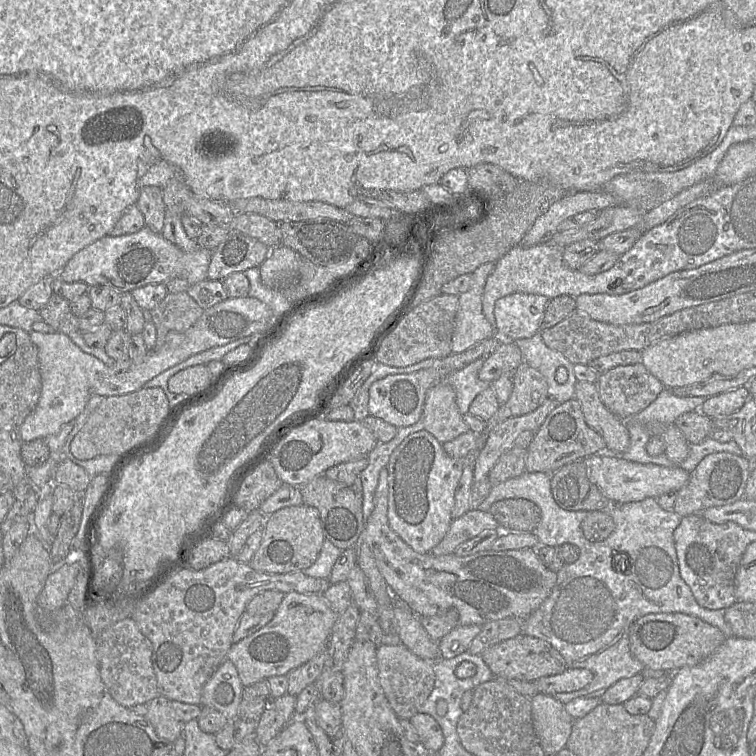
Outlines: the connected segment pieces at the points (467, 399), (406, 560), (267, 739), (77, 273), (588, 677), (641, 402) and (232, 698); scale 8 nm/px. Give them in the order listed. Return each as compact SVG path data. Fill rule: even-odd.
M479 358L464 368L457 370L444 378L440 383L448 383L455 391L456 404L460 413L469 412L470 405L474 398L483 390L491 386L491 383L478 378L485 358Z
M382 468L375 490L374 508L365 521L360 535L360 543L369 546L377 567L389 586L392 594L400 603L407 605L419 617L434 616L448 609L456 609L459 625L484 625L505 618L515 618L521 622L526 619L549 596L557 581L557 572L548 569L539 559L536 548L494 551L484 550L468 556L455 553L435 556L414 551L389 526L388 509L388 470Z
M288 693L271 700L256 721L255 738L261 747L269 744L293 719L295 706L296 696Z
M144 227L133 234L106 235L74 254L56 275L64 282L84 282L91 286L108 286L118 293L131 292L152 283L165 284L175 278L184 278L195 285L207 278L212 251L197 248L186 253L166 240L161 233Z
M567 668L564 672L537 679L535 682L539 693L552 695L573 692L587 686L593 679L593 673L585 668Z
M643 363L617 366L596 381L605 407L620 419L628 419L648 407L664 389Z
M226 658L203 686L201 706L213 707L228 721L234 720L238 718L243 688L237 668Z

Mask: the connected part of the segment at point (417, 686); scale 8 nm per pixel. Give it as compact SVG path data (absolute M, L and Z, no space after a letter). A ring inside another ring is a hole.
M404 644L377 647L378 677L383 692L399 718L410 719L419 712L435 685L433 663L413 652Z

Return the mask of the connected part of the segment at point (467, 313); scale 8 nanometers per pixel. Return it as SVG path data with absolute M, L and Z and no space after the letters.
M495 262L480 265L471 273L469 290L458 296L458 309L451 341L452 353L461 353L495 334L495 328L491 326L482 311L483 289L494 268Z

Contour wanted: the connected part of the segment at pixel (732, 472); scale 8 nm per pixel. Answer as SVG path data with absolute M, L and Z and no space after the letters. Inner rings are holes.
M716 452L705 456L690 472L686 485L678 492L673 511L681 517L701 514L707 508L732 504L744 498L751 462L742 455Z

